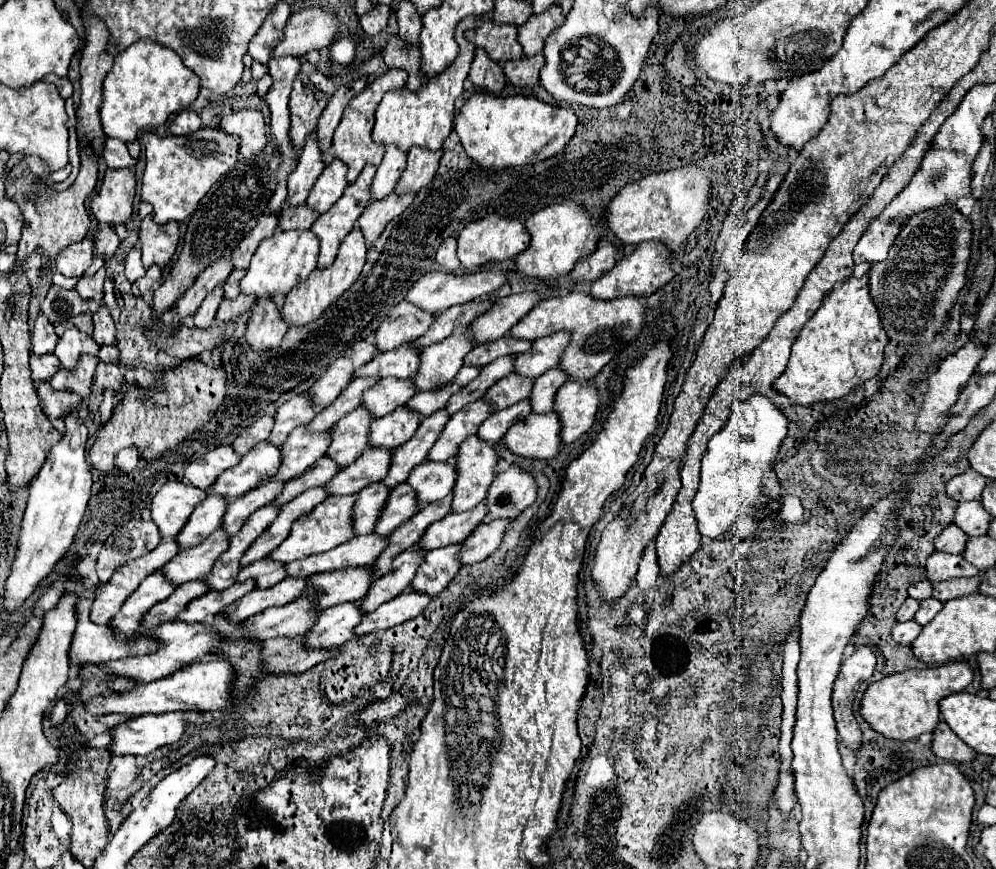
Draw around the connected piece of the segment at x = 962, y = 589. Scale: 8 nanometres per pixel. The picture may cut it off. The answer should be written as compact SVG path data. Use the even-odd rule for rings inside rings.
M980 575L970 577L970 579L950 579L950 581L942 581L934 585L932 597L946 603L950 599L958 599L964 595L972 595L978 591L978 583L980 583Z

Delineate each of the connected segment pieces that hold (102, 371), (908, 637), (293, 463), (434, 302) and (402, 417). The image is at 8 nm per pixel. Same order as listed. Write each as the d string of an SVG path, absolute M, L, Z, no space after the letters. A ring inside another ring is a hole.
M112 361L112 363L98 363L96 367L96 379L94 383L100 389L112 389L112 391L120 391L124 385L124 373L122 373L122 365L120 361Z
M906 621L906 623L896 623L890 631L890 637L898 643L898 645L910 645L918 635L920 635L922 627L914 621Z
M306 427L294 429L282 443L282 463L272 481L288 481L310 469L330 445L330 433L306 435Z
M430 271L426 275L422 275L414 287L406 293L406 301L410 301L412 305L416 305L418 309L426 311L426 313L434 313L440 315L442 311L446 311L452 305L460 305L460 303L468 303L474 299L480 299L496 289L500 289L506 283L506 275L500 271L486 271L486 273L464 273L464 275L456 275L456 273L444 273L444 271Z
M398 407L390 415L382 419L374 419L368 431L368 447L370 449L396 449L406 443L420 425L420 415L414 411L406 411L406 407Z

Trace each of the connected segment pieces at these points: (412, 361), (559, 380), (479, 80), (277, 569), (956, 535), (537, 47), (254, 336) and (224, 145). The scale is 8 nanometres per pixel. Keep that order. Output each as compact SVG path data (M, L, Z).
M404 343L404 347L396 347L394 351L378 353L366 365L356 369L354 377L410 379L416 369L418 369L418 351L412 351L410 343Z
M550 369L548 373L540 375L538 379L534 379L534 387L528 395L534 413L546 413L552 411L552 401L554 401L554 393L558 391L558 387L566 381L566 373L556 369Z
M476 49L476 55L474 55L474 63L470 67L470 73L468 73L468 79L480 87L482 91L486 93L500 93L504 83L506 83L506 77L504 77L504 71L502 67L492 61L484 49Z
M260 559L260 561L254 561L252 565L240 569L236 583L244 583L246 579L252 579L252 581L256 581L258 589L268 589L268 587L280 583L284 577L286 577L286 571L284 571L282 563L274 563L270 559Z
M952 523L934 539L934 547L936 551L944 551L944 553L962 553L962 547L966 545L968 535L962 535L962 531L958 531L958 527L954 527Z
M552 5L546 11L532 15L522 27L518 27L518 41L524 47L524 55L536 55L544 47L544 39L564 23L562 7Z
M258 297L250 309L246 339L254 351L262 353L278 345L286 335L288 327L290 325L280 315L272 297Z
M198 129L186 137L160 137L154 133L142 135L146 151L146 169L142 177L142 201L154 207L154 221L164 225L168 221L184 221L192 215L208 189L224 177L238 159L238 139L218 129Z

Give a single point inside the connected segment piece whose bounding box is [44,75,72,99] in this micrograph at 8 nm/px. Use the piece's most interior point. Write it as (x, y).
(64, 86)

